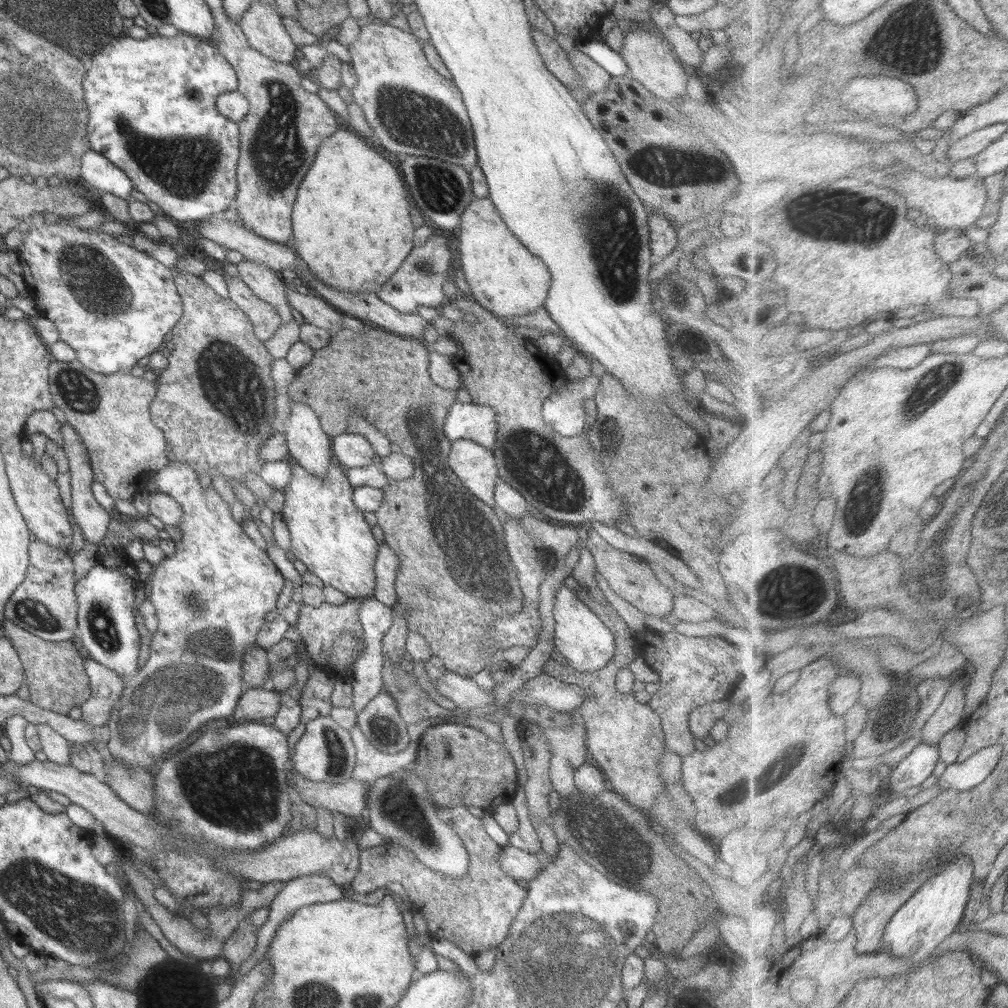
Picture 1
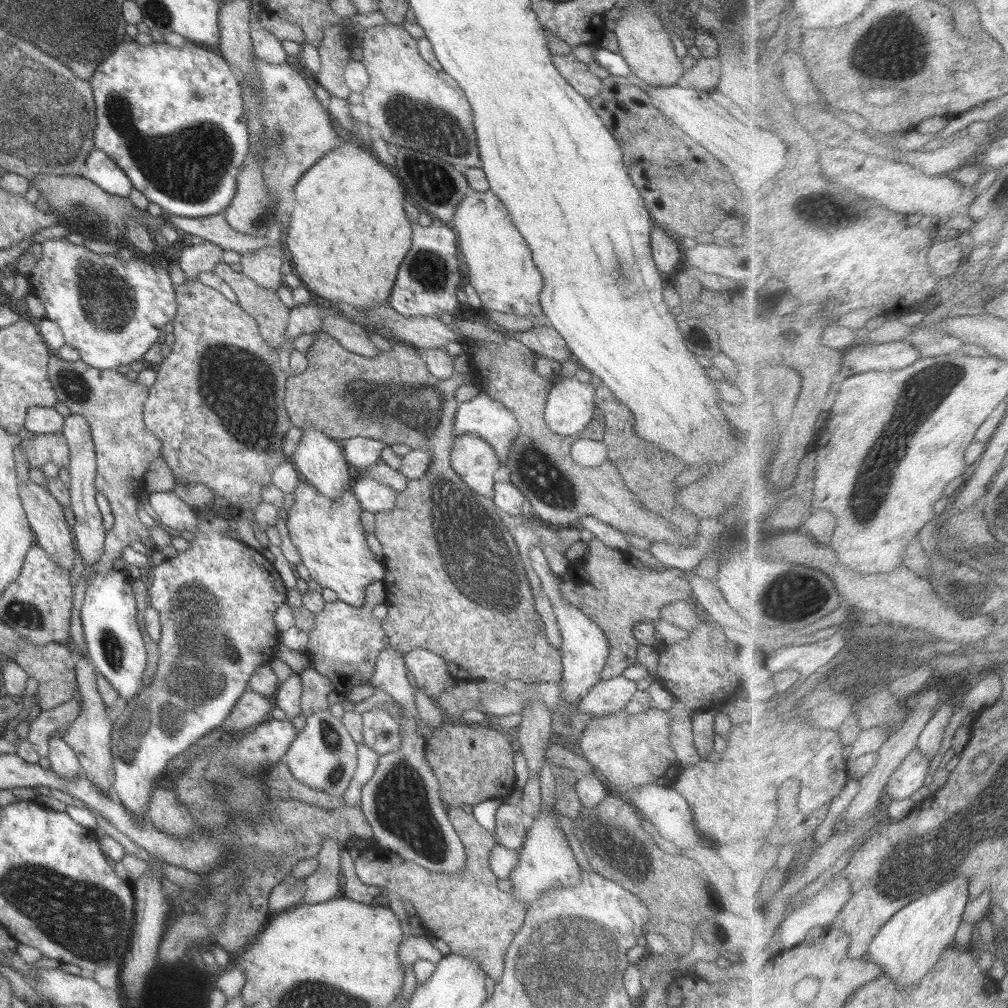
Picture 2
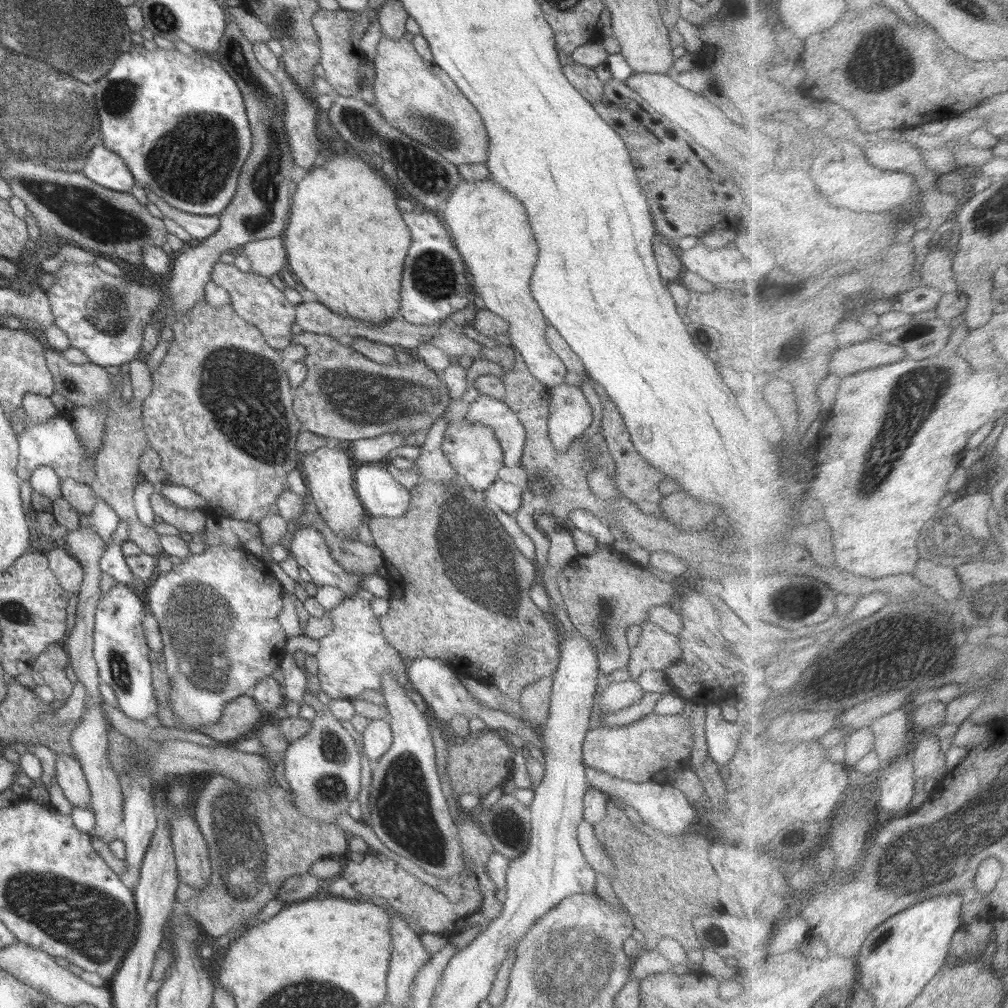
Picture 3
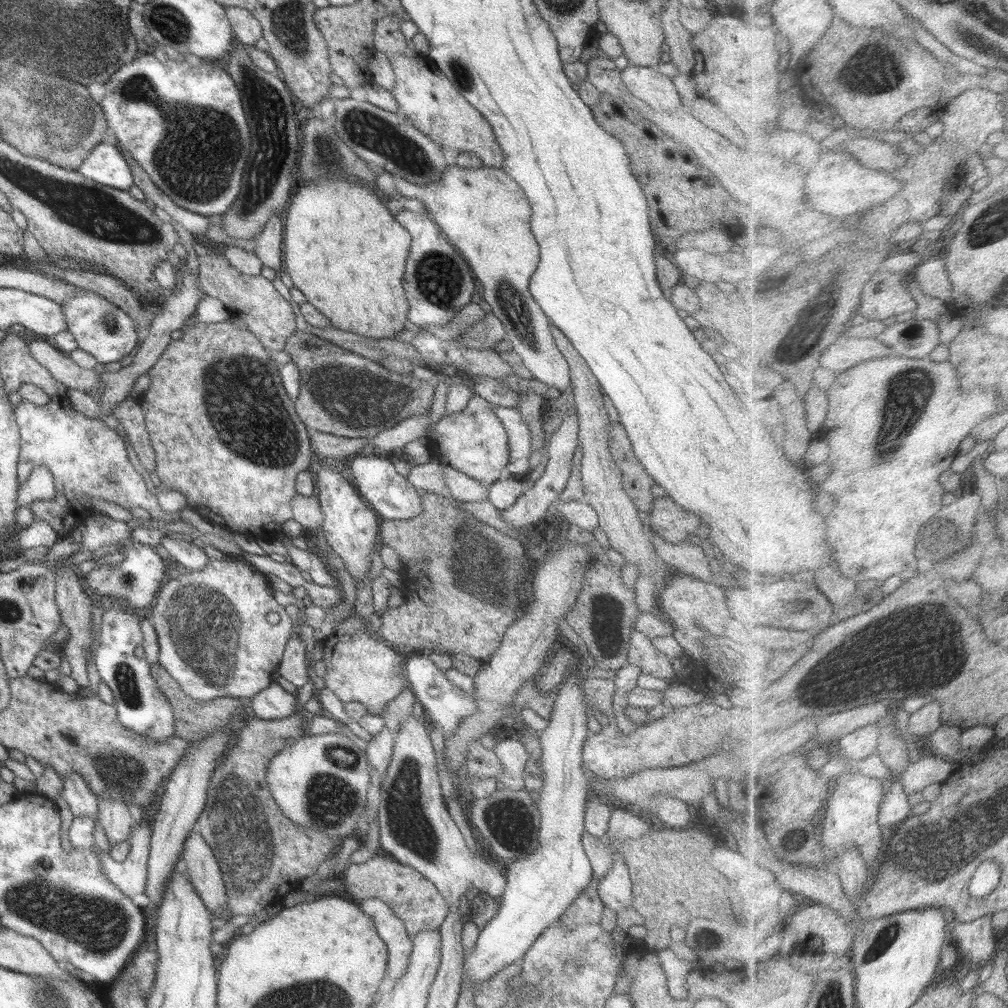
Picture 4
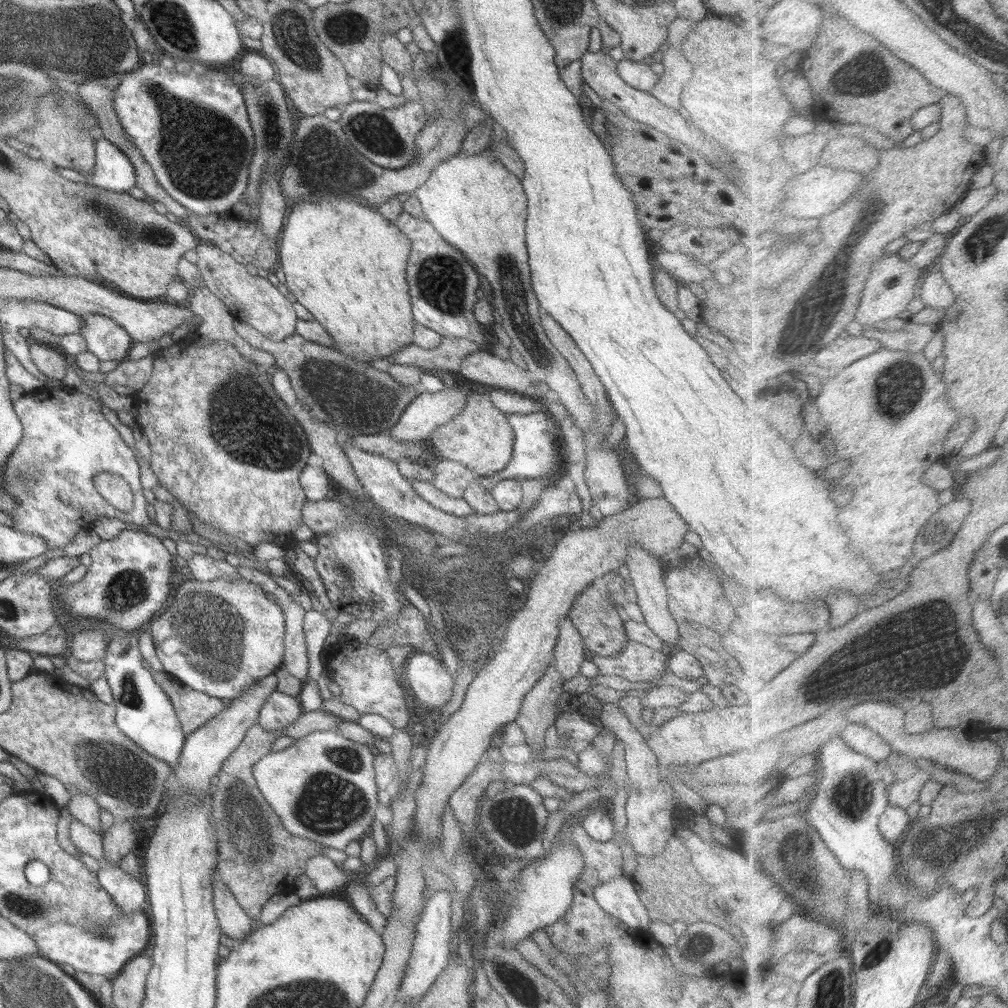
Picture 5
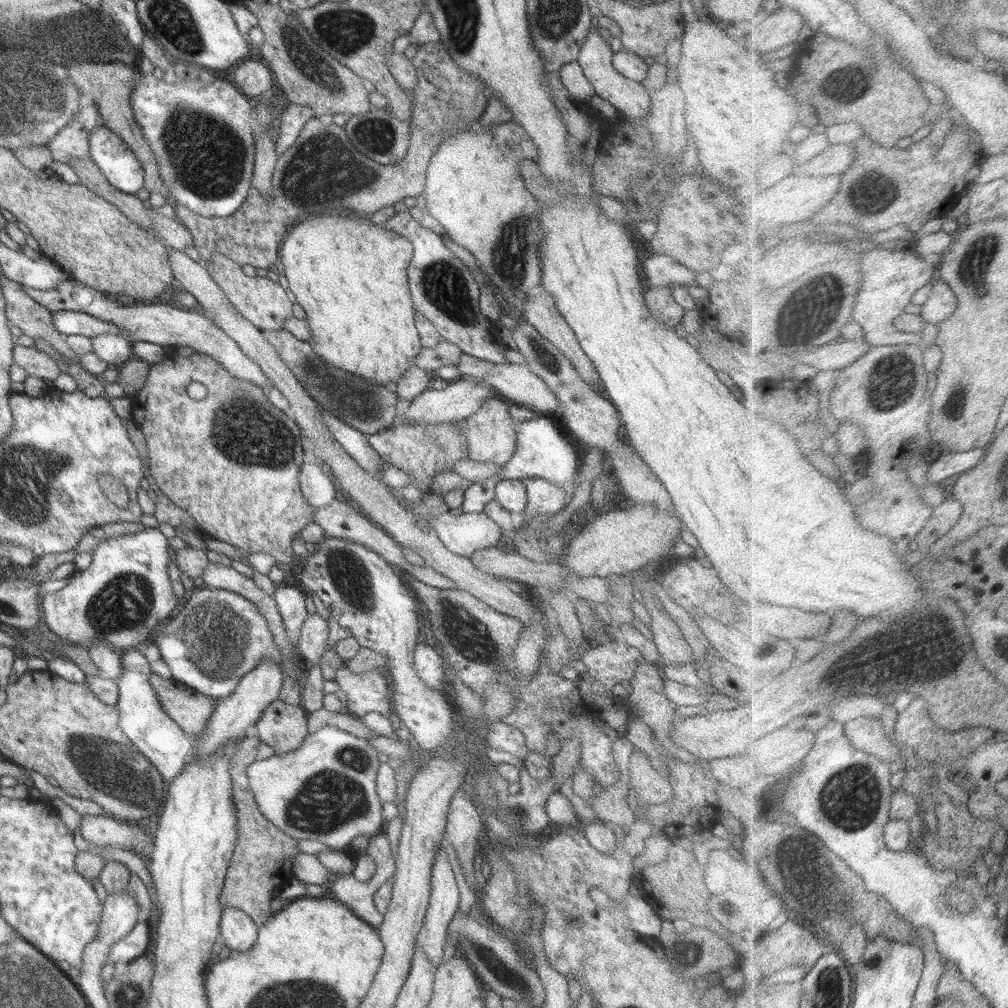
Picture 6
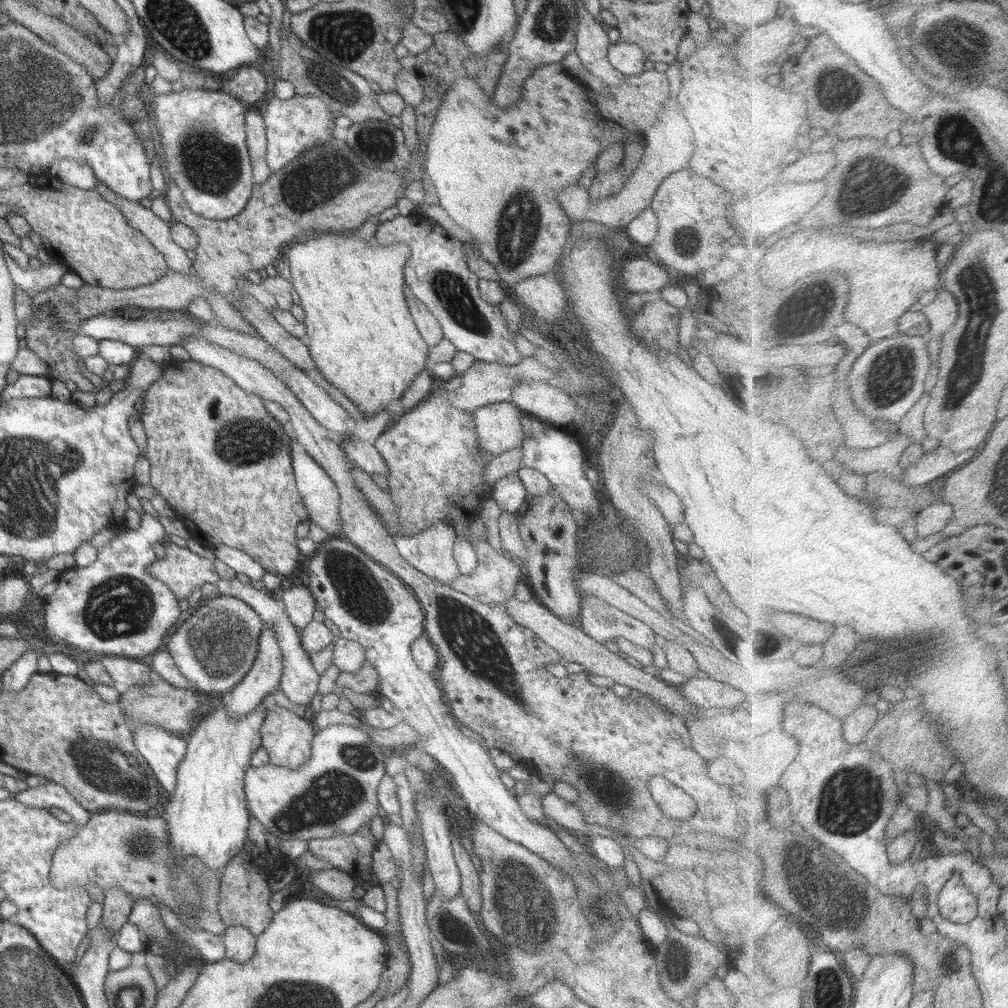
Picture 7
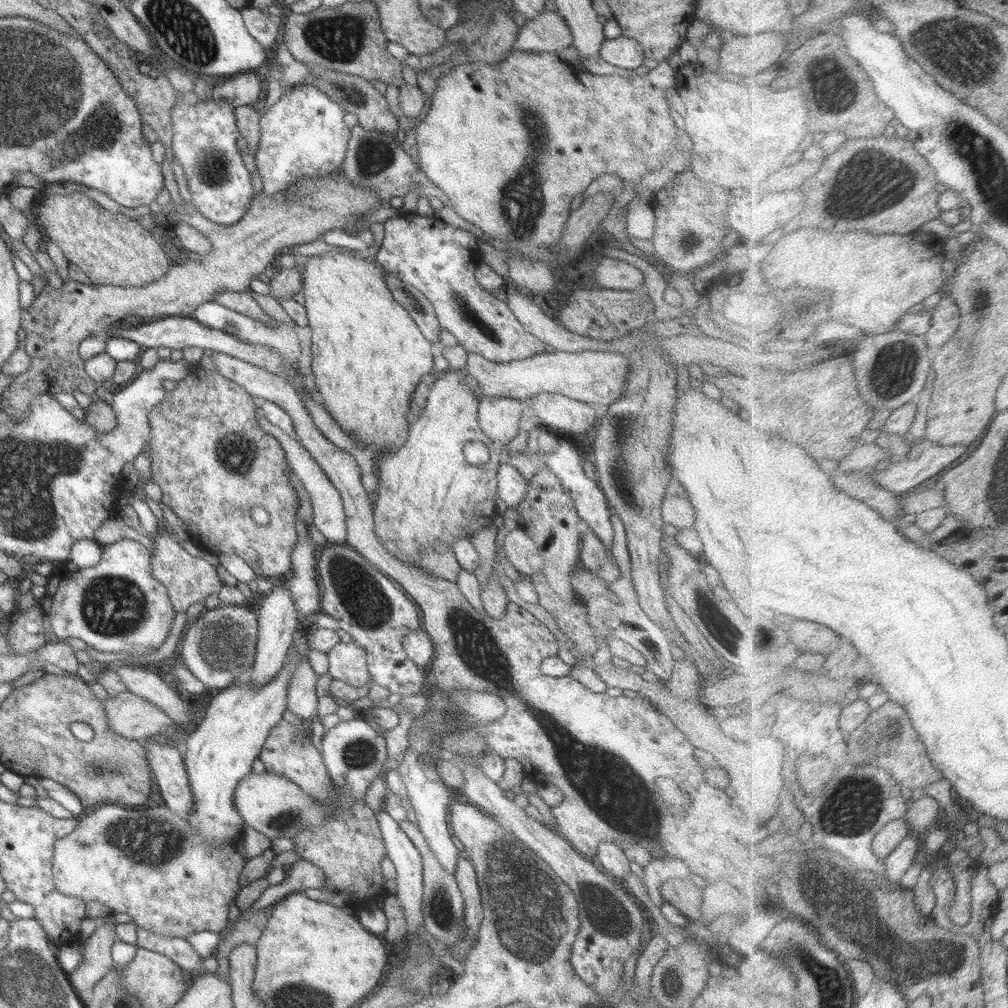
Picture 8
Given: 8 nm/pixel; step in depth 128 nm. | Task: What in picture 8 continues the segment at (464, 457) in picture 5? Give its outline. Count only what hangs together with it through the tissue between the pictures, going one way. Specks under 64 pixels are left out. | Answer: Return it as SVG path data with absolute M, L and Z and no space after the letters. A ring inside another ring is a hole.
M486 396L479 399L478 423L484 435L500 448L516 439L522 414L527 407L516 398Z

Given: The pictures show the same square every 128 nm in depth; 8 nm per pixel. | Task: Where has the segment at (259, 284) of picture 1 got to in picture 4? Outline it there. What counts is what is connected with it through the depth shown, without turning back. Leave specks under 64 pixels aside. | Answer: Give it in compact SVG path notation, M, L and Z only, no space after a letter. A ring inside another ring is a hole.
M272 214L272 218L268 220L262 228L262 232L257 235L256 243L254 243L254 252L262 264L268 268L273 268L279 273L282 266L282 250L283 246L283 218L278 214Z

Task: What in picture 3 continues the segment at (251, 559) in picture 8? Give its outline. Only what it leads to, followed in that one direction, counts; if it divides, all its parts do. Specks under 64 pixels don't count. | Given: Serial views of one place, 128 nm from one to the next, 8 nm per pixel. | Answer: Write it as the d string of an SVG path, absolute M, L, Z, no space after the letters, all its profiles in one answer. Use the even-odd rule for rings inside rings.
M205 297L198 300L193 308L187 310L187 314L177 318L171 324L171 328L174 331L174 340L169 342L167 355L164 356L162 364L153 373L151 393L141 404L143 407L142 423L149 446L160 455L162 470L168 473L168 484L189 488L200 495L206 505L206 500L208 500L208 512L214 514L214 516L228 516L228 518L236 518L236 520L246 520L246 522L258 524L262 517L278 513L278 507L275 505L276 498L282 491L288 489L286 477L288 477L290 471L300 467L300 453L296 450L295 443L298 434L302 432L302 428L300 420L296 418L293 411L293 389L287 378L287 372L282 368L282 352L268 345L260 330L254 324L243 320L232 309L232 306L214 307Z

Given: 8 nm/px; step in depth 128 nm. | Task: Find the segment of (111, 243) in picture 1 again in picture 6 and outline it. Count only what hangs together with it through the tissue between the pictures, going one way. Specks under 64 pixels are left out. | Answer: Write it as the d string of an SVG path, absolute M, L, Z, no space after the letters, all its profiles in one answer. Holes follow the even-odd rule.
M100 334L91 339L93 354L106 364L121 366L134 357L133 343L118 334Z

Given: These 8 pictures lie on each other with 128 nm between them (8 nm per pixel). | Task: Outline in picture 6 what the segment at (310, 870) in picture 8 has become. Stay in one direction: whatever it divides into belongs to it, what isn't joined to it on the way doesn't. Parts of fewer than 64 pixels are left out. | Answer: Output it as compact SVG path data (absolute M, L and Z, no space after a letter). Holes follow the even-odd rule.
M382 829L377 835L371 838L368 848L366 848L366 856L372 858L372 864L376 865L376 872L373 876L370 876L370 880L366 882L358 881L350 874L338 874L327 885L325 891L332 892L333 898L343 903L355 916L358 916L363 922L372 925L373 927L380 926L383 922L383 915L379 913L374 905L374 894L376 890L382 886L386 881L390 881L391 877L395 874L395 861L394 854L392 854L392 848L384 829Z

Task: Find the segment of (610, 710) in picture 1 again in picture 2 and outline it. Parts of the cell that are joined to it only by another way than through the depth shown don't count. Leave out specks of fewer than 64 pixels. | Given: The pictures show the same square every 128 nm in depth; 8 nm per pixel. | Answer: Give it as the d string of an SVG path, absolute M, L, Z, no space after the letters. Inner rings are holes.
M319 331L316 340L314 340L314 344L312 344L308 352L305 353L307 357L307 368L301 375L289 376L286 379L284 406L286 406L290 422L292 422L294 427L302 430L305 430L305 428L313 428L315 432L321 432L337 442L340 440L343 442L348 438L360 436L380 440L388 446L405 444L412 448L411 450L415 453L418 450L430 450L430 452L432 452L432 459L430 459L430 465L428 465L426 473L419 479L409 481L409 485L398 493L396 508L375 514L374 534L384 550L382 563L385 566L385 570L390 572L390 574L388 574L388 580L384 583L387 590L387 616L382 620L382 627L390 639L391 646L398 649L402 655L418 647L437 654L449 664L449 670L453 672L453 676L459 680L494 681L496 683L506 684L506 681L512 678L521 680L526 685L540 681L560 683L560 680L562 680L561 654L558 649L550 644L546 636L546 630L544 630L542 625L540 614L536 612L537 607L533 601L533 594L530 594L531 587L528 586L526 572L524 572L524 568L522 568L523 563L521 559L518 560L520 554L518 554L517 543L512 542L512 538L510 538L510 534L508 534L508 528L500 522L500 518L498 518L498 514L496 513L497 506L494 504L494 501L474 492L474 490L456 474L450 462L450 450L455 440L455 435L453 434L454 417L456 416L459 405L454 394L456 394L456 390L458 390L458 387L462 386L462 384L473 383L474 376L472 374L461 374L458 372L448 380L436 379L428 371L427 365L421 357L421 349L398 342L393 338L391 338L389 342L392 344L390 346L390 348L392 348L391 353L380 351L379 354L373 358L364 358L350 353L332 336ZM592 539L588 543L588 556L559 572L561 592L576 592L580 603L576 608L582 610L596 625L606 633L608 641L622 642L622 648L610 652L606 670L602 679L610 679L622 675L625 668L638 664L636 648L638 642L634 638L632 628L636 623L661 619L660 608L678 600L689 600L692 589L687 573L679 568L665 568L664 571L650 569L634 555L627 551L616 550L606 546L600 539ZM624 708L592 717L575 743L577 752L583 754L594 770L602 774L605 783L632 791L638 786L658 785L658 780L668 774L670 766L680 765L671 740L670 716L666 711L652 708L640 713L628 713Z

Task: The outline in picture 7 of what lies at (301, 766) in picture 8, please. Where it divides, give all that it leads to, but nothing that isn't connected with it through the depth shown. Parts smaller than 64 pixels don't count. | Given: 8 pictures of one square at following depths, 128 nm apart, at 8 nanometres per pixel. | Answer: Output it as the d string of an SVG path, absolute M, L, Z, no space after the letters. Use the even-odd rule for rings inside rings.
M278 705L268 709L259 728L269 762L289 770L303 766L310 757L315 731L309 716L300 717Z

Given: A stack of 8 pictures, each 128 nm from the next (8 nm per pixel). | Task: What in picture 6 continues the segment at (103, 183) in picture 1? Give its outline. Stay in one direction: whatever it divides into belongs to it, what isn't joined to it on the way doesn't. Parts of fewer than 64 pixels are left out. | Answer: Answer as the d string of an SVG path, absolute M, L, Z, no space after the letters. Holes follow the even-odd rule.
M96 123L88 135L91 158L114 188L135 195L144 187L142 164L118 134Z

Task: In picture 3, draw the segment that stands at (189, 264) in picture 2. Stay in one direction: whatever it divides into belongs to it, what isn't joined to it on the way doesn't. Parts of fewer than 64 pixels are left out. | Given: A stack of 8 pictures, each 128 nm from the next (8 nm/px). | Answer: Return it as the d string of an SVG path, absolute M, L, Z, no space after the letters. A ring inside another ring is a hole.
M228 20L214 58L222 63L240 88L251 130L251 151L240 170L236 194L219 214L220 228L212 236L203 239L202 244L188 244L176 255L169 285L165 283L173 304L166 307L167 316L158 324L160 331L163 327L171 327L171 323L187 314L187 310L205 297L205 284L210 281L212 266L220 260L220 254L229 253L238 246L258 239L280 237L287 222L293 187L291 174L296 164L292 160L288 136L284 130L284 98L279 79L258 62L252 46L253 43L244 36L240 25Z

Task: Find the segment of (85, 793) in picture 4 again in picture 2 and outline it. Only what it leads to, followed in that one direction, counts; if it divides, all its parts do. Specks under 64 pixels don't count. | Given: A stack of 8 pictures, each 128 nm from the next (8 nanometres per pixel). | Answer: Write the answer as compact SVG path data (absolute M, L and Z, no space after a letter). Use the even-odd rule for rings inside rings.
M54 733L49 736L48 744L50 767L59 778L67 782L84 774L74 749L62 737Z

